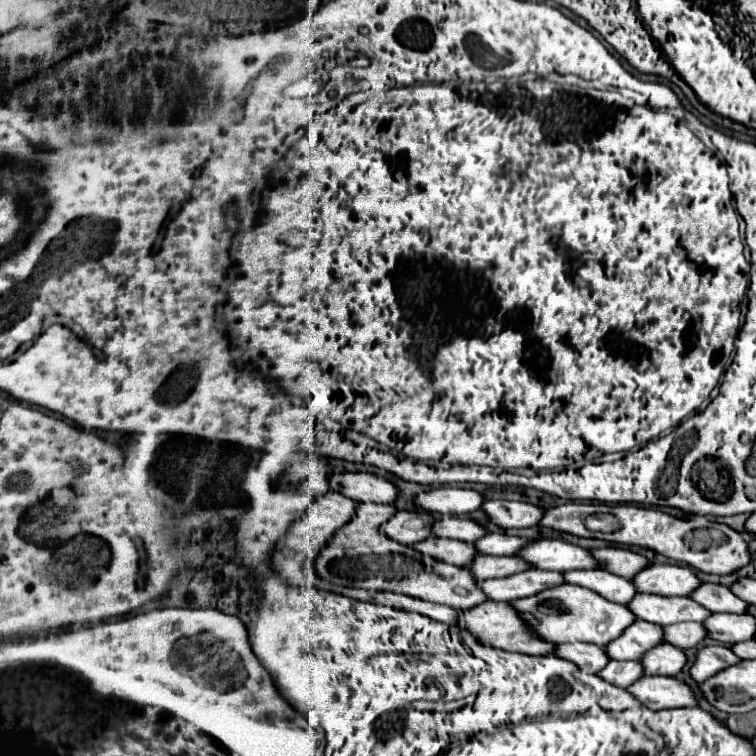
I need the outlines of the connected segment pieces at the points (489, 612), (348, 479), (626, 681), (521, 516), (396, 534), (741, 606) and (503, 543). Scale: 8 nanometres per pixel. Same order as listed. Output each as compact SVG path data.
M485 600L473 608L461 610L455 626L461 630L467 630L479 644L489 646L489 648L497 648L497 650L505 650L505 652L545 656L547 652L551 652L555 648L549 642L543 642L543 640L531 636L531 630L525 630L523 620L519 616L515 616L515 612L511 610L511 606L507 606L507 602L487 602Z
M363 472L329 474L329 488L347 498L353 498L355 502L391 504L397 496L397 488L391 482L377 478L375 474L363 474Z
M633 660L631 662L609 662L603 670L597 672L597 676L613 686L627 688L627 686L631 686L631 682L635 682L637 678L643 676L643 670Z
M487 500L481 504L481 510L489 518L489 522L505 530L537 526L539 516L543 516L543 510L539 506L525 502L507 502L507 500Z
M401 510L381 526L381 532L399 544L415 544L431 536L431 524L431 514Z
M701 584L699 588L695 588L689 594L689 598L711 612L743 614L745 608L749 606L741 598L735 598L735 594L731 594L731 590L727 590L727 586L719 586L719 584Z
M485 534L483 538L475 540L475 548L481 554L501 554L501 556L511 556L521 544L527 544L531 540L525 538L515 538L515 536L505 536L505 534Z

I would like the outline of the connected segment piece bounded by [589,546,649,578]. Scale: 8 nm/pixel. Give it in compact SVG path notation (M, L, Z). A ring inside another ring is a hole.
M613 546L589 550L589 554L599 562L599 568L615 576L623 576L623 578L631 578L631 574L637 574L637 570L649 564L643 556L623 550L623 548L613 548Z

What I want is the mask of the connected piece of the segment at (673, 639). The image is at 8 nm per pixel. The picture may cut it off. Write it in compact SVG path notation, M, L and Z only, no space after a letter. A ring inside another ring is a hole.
M681 622L663 626L663 642L677 648L693 648L705 638L705 630L697 622Z

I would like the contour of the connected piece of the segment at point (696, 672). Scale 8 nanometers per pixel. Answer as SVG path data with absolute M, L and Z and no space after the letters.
M705 646L697 652L697 658L691 662L687 674L695 682L703 682L703 678L711 678L715 670L723 670L723 666L731 666L735 662L739 662L739 658L735 658L727 646Z

